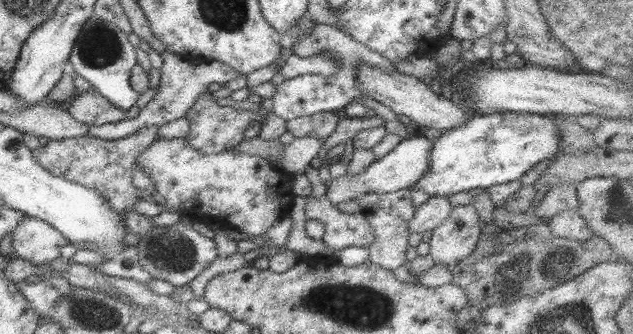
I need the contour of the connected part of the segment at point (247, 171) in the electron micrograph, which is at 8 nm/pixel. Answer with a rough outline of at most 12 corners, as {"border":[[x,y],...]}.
{"border":[[156,136],[136,155],[151,202],[252,236],[293,180],[259,156]]}

